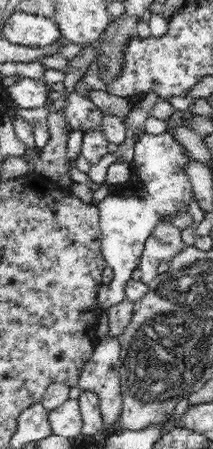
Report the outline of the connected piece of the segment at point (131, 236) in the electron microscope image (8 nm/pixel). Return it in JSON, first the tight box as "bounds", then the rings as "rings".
{"bounds":[97,127,196,312],"rings":[[[171,127],[162,134],[144,132],[135,142],[129,180],[122,184],[131,193],[123,195],[112,191],[97,205],[102,231],[101,253],[115,275],[115,279],[110,284],[103,284],[98,292],[98,303],[104,312],[126,299],[125,282],[132,279],[132,272],[139,268],[146,240],[156,224],[170,223],[180,214],[188,214],[192,202],[196,200],[190,175],[186,173],[190,162],[192,158],[186,146],[176,138]]]}

